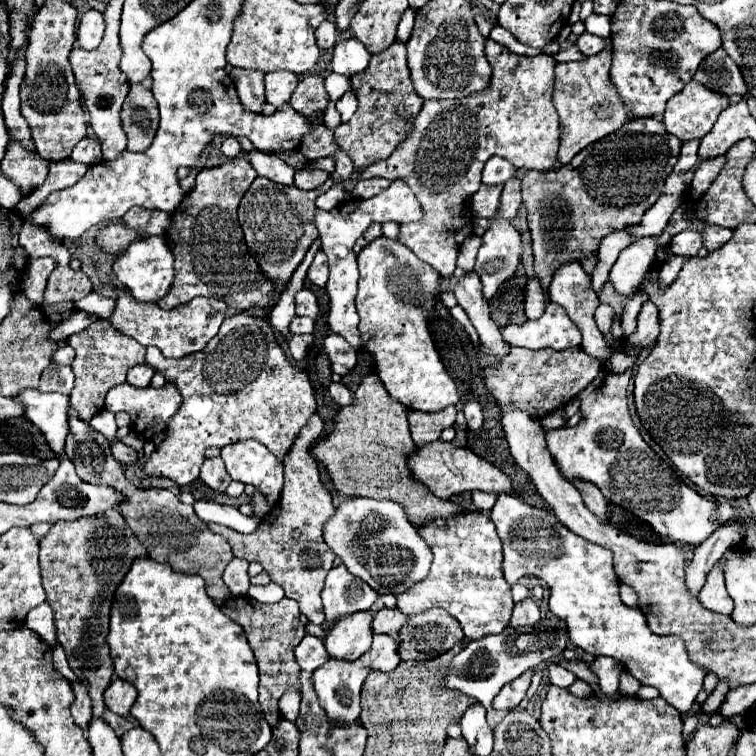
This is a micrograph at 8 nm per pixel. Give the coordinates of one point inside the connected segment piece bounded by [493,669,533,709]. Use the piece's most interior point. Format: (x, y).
(514, 693)

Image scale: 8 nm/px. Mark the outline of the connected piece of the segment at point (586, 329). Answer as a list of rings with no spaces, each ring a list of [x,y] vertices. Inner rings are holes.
[[[567,263],[567,265],[563,265],[553,275],[553,281],[551,281],[551,287],[549,287],[549,299],[553,303],[559,303],[567,311],[569,319],[581,331],[581,335],[583,335],[583,343],[581,343],[583,351],[589,353],[591,357],[597,357],[597,359],[607,361],[611,357],[611,349],[605,345],[605,339],[603,339],[601,331],[597,329],[597,324],[594,319],[595,311],[599,306],[599,299],[597,299],[595,291],[591,289],[591,277],[583,271],[583,267],[579,263]]]

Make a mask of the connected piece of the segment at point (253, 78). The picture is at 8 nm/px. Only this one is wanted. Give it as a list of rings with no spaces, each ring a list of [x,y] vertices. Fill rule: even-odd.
[[[231,69],[231,79],[237,87],[239,99],[243,107],[251,113],[261,113],[265,105],[265,87],[263,87],[263,73],[261,71],[245,71],[245,69]]]

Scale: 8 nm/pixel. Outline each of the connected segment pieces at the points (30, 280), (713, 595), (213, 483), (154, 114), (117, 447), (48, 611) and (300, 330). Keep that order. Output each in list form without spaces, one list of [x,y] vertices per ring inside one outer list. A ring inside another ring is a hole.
[[[41,257],[41,259],[31,259],[27,269],[25,269],[25,279],[23,279],[23,291],[31,299],[31,303],[41,303],[47,277],[55,269],[55,261],[51,257]]]
[[[719,561],[707,575],[707,581],[699,593],[699,603],[703,607],[707,607],[713,613],[719,615],[731,615],[733,611],[733,599],[729,597],[727,589],[725,589],[725,581],[723,581],[723,571],[721,571],[721,563]]]
[[[221,457],[205,459],[205,463],[201,467],[201,481],[205,481],[215,491],[225,491],[229,487],[231,477],[227,475],[227,469],[225,469],[225,463]]]
[[[141,83],[131,85],[129,95],[121,109],[123,131],[129,137],[129,151],[145,151],[157,133],[159,127],[159,111],[153,93],[145,89]]]
[[[113,441],[113,457],[119,461],[119,463],[123,463],[123,465],[133,465],[135,461],[137,461],[137,451],[135,449],[131,449],[131,447],[127,447],[125,443],[121,443],[121,441]]]
[[[41,603],[39,607],[33,607],[25,619],[25,627],[35,631],[45,643],[57,645],[57,631],[53,625],[53,609],[49,603]]]
[[[293,317],[289,323],[289,333],[295,334],[313,334],[315,328],[315,321],[312,319],[305,319],[305,317]]]

